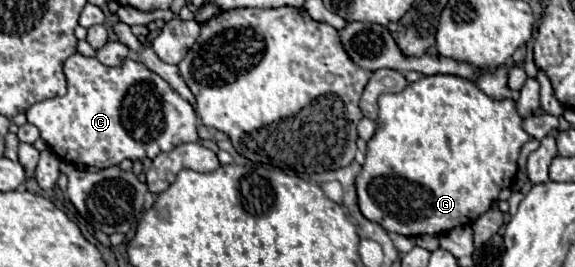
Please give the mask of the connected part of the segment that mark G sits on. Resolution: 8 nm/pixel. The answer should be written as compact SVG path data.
M430 75L430 77L422 77L414 83L410 83L404 91L400 93L388 93L382 95L380 101L380 115L376 119L378 129L376 135L368 141L368 153L366 153L366 163L362 165L360 175L356 177L356 189L358 189L358 203L360 203L360 211L364 213L364 217L368 217L370 221L380 223L386 231L394 231L406 237L418 237L424 233L432 233L432 235L440 235L446 231L452 231L454 227L460 225L470 225L474 223L482 213L486 213L490 209L492 199L498 197L498 193L504 187L510 187L514 181L514 175L518 171L518 155L520 149L526 141L530 141L532 137L524 131L522 127L522 117L516 111L516 103L512 99L492 99L488 97L476 83L456 77L456 75Z

